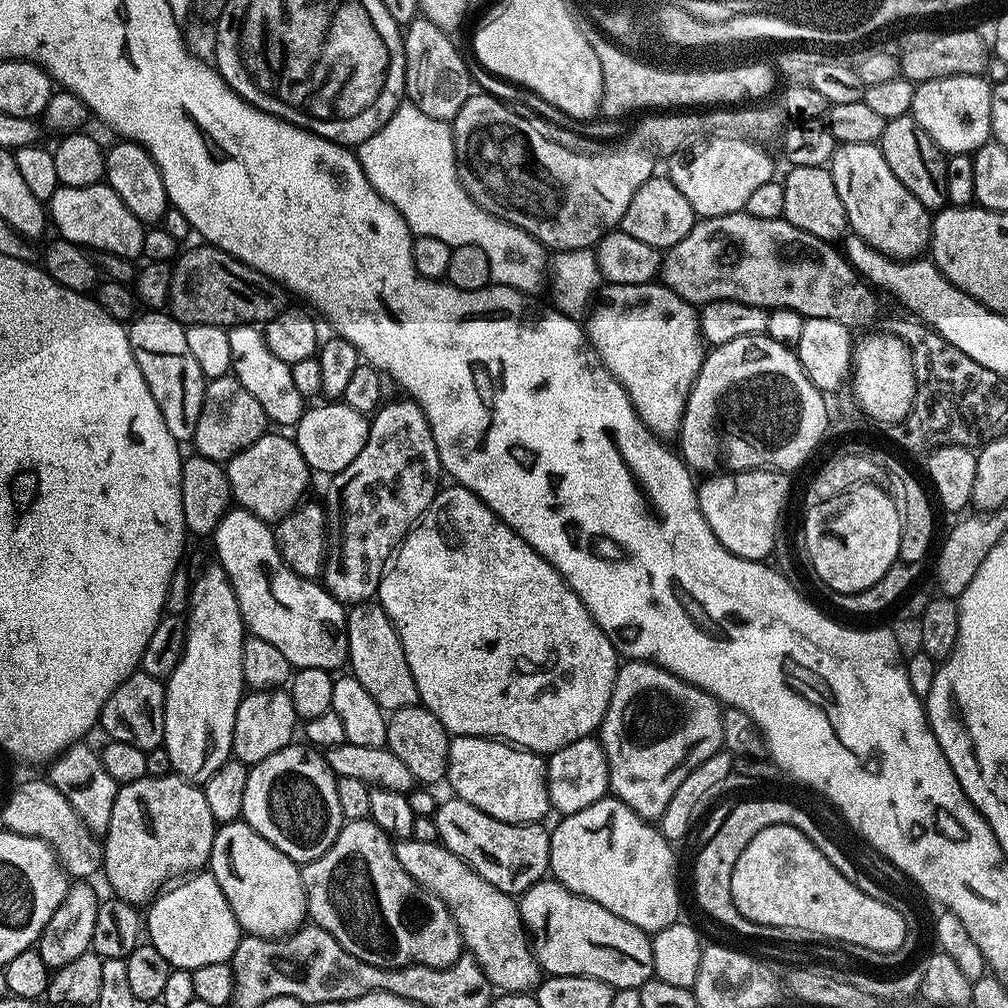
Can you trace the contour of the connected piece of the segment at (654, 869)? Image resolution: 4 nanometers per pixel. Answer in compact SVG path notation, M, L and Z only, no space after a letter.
M605 798L586 806L586 810L578 810L574 814L564 816L561 824L551 829L548 838L548 866L551 875L562 886L566 886L574 894L585 896L590 902L598 902L598 906L606 906L610 914L618 914L618 918L626 918L626 922L634 922L642 931L655 934L662 931L666 926L677 923L680 916L680 884L676 881L676 856L672 853L673 845L661 834L659 827L655 823L642 819L630 806L626 806L615 798Z

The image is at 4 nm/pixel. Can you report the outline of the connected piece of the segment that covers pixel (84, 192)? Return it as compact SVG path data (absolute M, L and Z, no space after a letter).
M107 182L81 188L61 186L56 189L52 199L47 201L46 208L51 223L56 223L56 228L60 231L59 235L82 249L97 254L109 252L133 258L143 253L145 225L137 216L130 214L130 210L126 210L126 202L118 198L118 194Z

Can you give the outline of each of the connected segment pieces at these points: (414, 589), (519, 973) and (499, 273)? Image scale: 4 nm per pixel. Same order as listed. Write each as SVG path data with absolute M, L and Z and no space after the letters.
M441 487L436 493L416 527L408 531L396 549L390 567L380 579L378 602L392 619L402 642L406 662L410 662L410 674L414 674L414 682L418 686L420 704L429 708L452 736L486 736L537 754L551 754L562 750L562 746L570 746L570 742L592 736L603 724L604 715L610 706L618 667L615 646L576 597L574 590L570 590L568 583L560 577L558 570L554 570L554 566L550 566L550 562L546 562L538 550L531 548L513 528L503 524L468 488L451 487Z
M398 840L392 849L406 874L414 878L429 892L435 892L442 898L442 902L450 910L454 922L460 931L463 947L469 953L475 954L484 971L488 973L488 980L493 989L504 994L524 994L535 989L542 979L542 969L532 954L530 941L520 921L520 910L517 901L509 893L498 890L486 882L462 858L458 858L451 850L439 842L418 842L417 840Z
M413 102L401 103L396 113L388 119L386 126L358 145L358 159L370 186L398 210L398 214L408 224L413 237L425 236L438 238L453 249L458 246L478 246L478 250L490 258L490 274L495 283L513 288L525 294L537 294L545 291L546 277L550 272L550 256L543 244L526 230L514 226L509 220L503 220L493 212L488 212L468 192L464 181L460 179L460 170L456 158L456 139L452 137L452 125L449 121L430 118Z

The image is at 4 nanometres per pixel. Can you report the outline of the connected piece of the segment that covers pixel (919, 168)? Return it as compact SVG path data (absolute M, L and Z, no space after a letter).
M899 116L885 123L878 147L894 176L902 182L906 190L918 198L929 212L939 211L947 205L945 166L947 159L913 117Z

